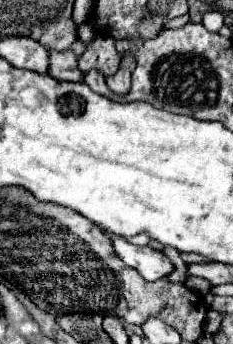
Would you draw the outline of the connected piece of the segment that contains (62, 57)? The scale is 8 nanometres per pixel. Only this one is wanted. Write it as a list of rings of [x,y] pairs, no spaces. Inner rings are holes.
[[[48,51],[50,67],[48,73],[58,81],[82,81],[82,73],[78,69],[78,57],[68,51]]]

